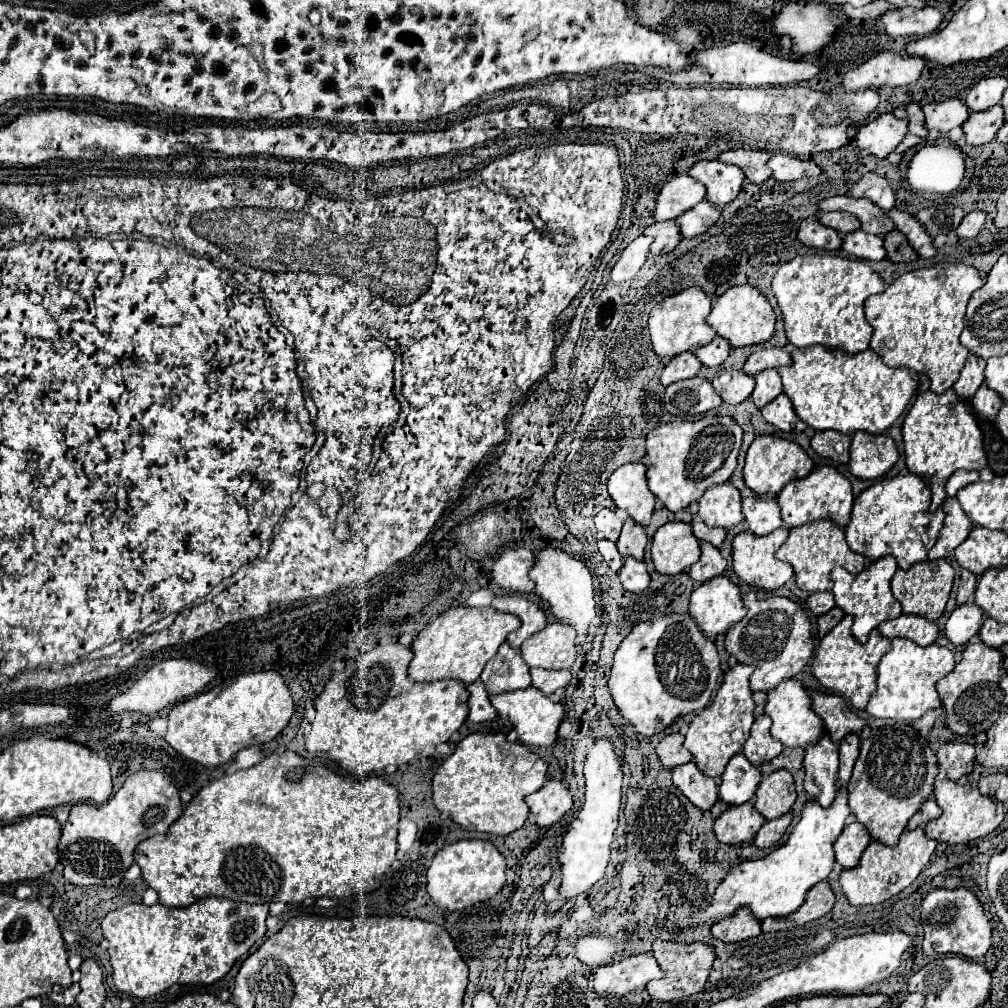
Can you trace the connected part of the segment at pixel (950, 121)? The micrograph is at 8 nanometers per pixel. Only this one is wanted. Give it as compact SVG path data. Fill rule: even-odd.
M952 98L938 104L926 104L924 108L926 116L926 128L936 128L940 132L950 132L956 126L962 126L962 122L968 118L968 108L962 100Z

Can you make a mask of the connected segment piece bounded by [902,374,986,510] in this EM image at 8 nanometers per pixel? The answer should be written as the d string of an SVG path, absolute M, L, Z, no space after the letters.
M920 374L918 382L920 386L918 386L916 400L910 406L902 424L904 454L906 454L908 470L916 474L924 474L924 478L930 480L932 486L930 510L936 510L946 500L946 490L944 490L946 480L956 470L982 470L986 466L986 454L984 454L982 432L974 416L966 410L966 406L956 396L956 392L946 390L940 396L930 392L928 374Z

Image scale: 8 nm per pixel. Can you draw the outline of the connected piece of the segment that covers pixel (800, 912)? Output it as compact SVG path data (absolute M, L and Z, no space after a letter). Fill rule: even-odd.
M818 882L818 886L812 886L812 890L808 890L804 904L796 912L792 912L790 916L784 916L784 918L766 918L762 922L762 930L776 932L776 930L802 926L810 920L816 920L816 918L828 914L832 910L832 904L834 904L834 894L832 894L828 882Z

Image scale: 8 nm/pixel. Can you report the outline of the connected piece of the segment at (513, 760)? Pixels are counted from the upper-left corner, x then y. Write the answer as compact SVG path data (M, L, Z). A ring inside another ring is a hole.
M474 732L456 748L452 756L448 756L438 772L432 778L432 800L440 812L448 812L454 822L464 826L466 830L490 832L490 834L510 834L524 826L528 818L528 806L524 802L526 794L532 794L542 788L546 782L546 764L544 760L534 754L528 746L520 742L508 742L506 734Z

